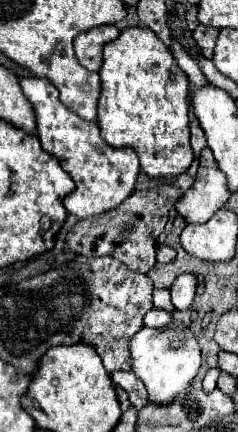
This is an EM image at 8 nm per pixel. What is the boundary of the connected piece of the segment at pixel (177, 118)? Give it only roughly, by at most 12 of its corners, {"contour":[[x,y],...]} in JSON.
{"contour":[[147,27],[103,49],[97,123],[151,177],[177,177],[189,79]]}

